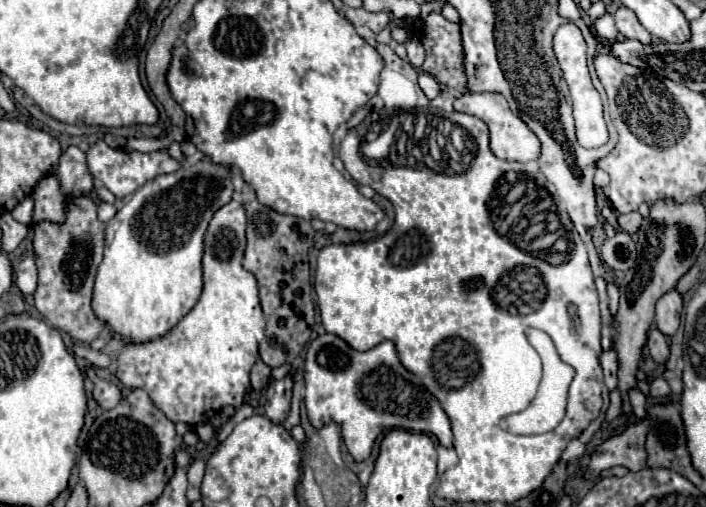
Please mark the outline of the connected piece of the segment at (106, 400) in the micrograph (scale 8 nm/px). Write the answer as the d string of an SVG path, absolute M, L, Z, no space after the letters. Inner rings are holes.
M95 380L95 386L93 386L93 398L97 400L97 404L105 410L117 406L117 402L121 400L121 390L119 386L115 386L113 382L107 382L107 380Z

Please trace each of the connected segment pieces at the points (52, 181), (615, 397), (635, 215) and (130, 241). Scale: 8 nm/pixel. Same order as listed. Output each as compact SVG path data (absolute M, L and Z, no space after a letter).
M55 174L45 176L31 194L35 198L33 222L65 222L65 196L59 190L59 180Z
M619 390L609 392L609 396L611 396L611 404L609 404L607 412L605 412L605 418L608 422L611 422L613 418L617 418L619 412L621 412L621 396L619 396Z
M629 212L629 214L623 214L623 216L619 216L617 218L617 222L619 222L619 228L621 230L625 230L625 232L629 232L629 234L635 234L637 230L639 230L639 226L641 226L641 214L639 212Z
M199 160L193 166L171 174L157 176L145 182L137 192L125 200L123 208L107 222L105 228L105 256L97 268L93 310L107 322L109 332L121 334L125 342L147 342L167 334L199 300L203 290L203 238L213 214L231 202L233 182L231 172L223 164Z

